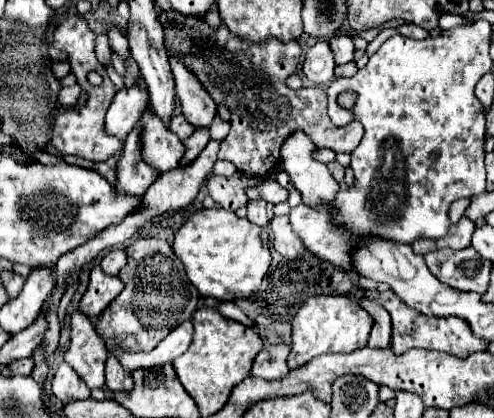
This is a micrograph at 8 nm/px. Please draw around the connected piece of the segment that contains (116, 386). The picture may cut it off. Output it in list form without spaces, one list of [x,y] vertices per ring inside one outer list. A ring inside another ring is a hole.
[[[111,356],[107,358],[107,364],[105,364],[105,386],[111,392],[131,392],[133,390],[131,374],[119,368],[119,362],[115,362],[115,358]]]

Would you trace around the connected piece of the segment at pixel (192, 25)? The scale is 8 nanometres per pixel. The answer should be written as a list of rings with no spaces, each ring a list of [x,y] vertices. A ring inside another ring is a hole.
[[[175,10],[161,12],[159,20],[163,24],[167,52],[179,58],[199,78],[217,106],[225,104],[231,110],[231,130],[227,136],[231,144],[221,144],[219,160],[233,162],[239,172],[267,178],[281,166],[281,146],[297,130],[303,130],[315,146],[325,146],[335,152],[351,154],[359,146],[363,126],[353,122],[347,128],[337,128],[327,118],[325,90],[303,88],[295,92],[287,88],[285,80],[295,74],[301,56],[301,44],[297,40],[289,44],[279,40],[267,40],[265,44],[243,42],[225,26],[211,28],[203,18],[175,14]]]

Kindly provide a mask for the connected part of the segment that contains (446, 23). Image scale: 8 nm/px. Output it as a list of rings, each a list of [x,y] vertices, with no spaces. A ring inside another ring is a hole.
[[[442,14],[439,19],[439,28],[442,30],[448,30],[450,28],[453,28],[455,26],[461,26],[463,25],[471,25],[473,22],[469,21],[467,18],[460,16],[460,15],[454,15],[454,14]]]

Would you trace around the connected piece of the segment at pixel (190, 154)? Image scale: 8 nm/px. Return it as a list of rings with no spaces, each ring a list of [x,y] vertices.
[[[195,130],[187,140],[183,140],[185,154],[183,154],[179,166],[189,166],[201,154],[201,150],[207,146],[207,142],[209,142],[209,130]]]

